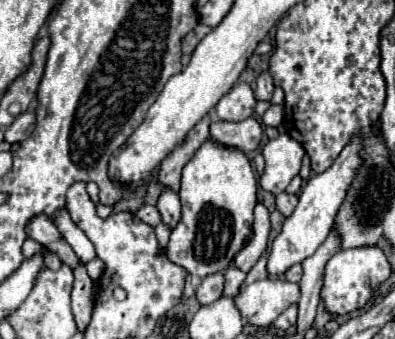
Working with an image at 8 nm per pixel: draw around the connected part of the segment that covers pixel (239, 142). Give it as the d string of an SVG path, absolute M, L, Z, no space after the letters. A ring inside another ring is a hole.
M246 118L242 122L214 122L210 124L210 140L224 144L228 148L240 148L250 154L260 146L262 128L256 118Z

